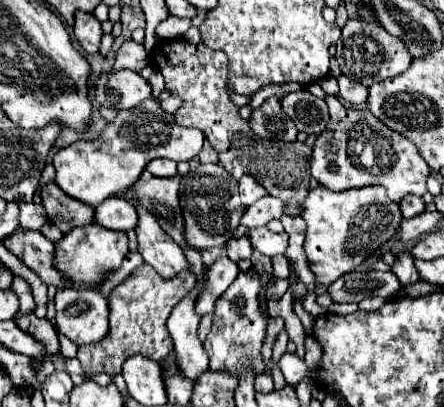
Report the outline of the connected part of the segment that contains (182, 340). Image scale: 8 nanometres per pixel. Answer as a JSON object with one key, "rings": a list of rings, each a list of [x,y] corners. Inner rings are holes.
{"rings":[[[207,267],[197,275],[195,289],[173,307],[167,319],[167,329],[175,343],[177,365],[181,367],[183,375],[193,381],[195,377],[199,377],[199,373],[207,369],[207,353],[197,339],[197,327],[199,327],[201,315],[195,311],[197,297],[205,289],[205,285],[207,285]]]}

